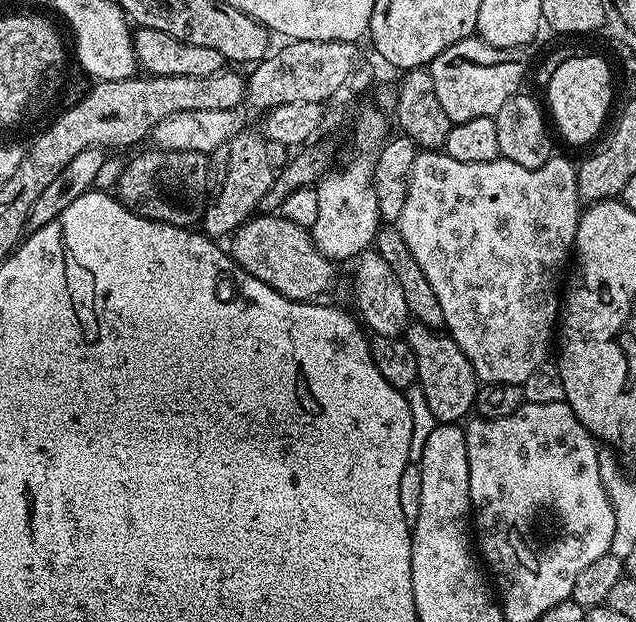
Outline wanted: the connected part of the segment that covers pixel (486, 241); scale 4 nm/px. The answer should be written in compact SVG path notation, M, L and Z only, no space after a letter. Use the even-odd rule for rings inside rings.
M422 150L415 157L415 165L411 165L411 173L407 183L407 201L403 201L403 213L395 224L401 231L403 241L407 241L407 249L411 249L411 257L419 261L419 269L427 277L431 289L435 289L435 298L443 309L444 330L463 349L467 361L475 369L481 383L516 383L527 381L528 375L546 362L551 355L551 344L555 339L555 328L559 323L559 291L557 282L565 271L565 262L570 262L571 252L577 241L577 221L583 210L582 200L577 198L577 167L569 159L551 157L539 169L523 169L523 165L515 165L510 159L496 158L490 163L468 163L455 161L455 157L441 151Z

